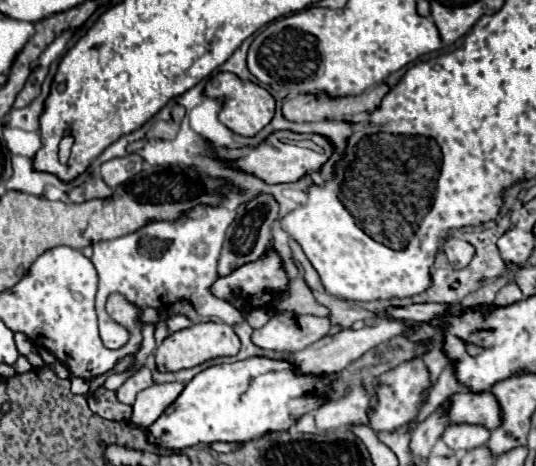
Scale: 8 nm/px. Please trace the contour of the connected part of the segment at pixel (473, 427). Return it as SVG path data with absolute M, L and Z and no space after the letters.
M449 424L443 432L443 442L451 450L473 450L489 440L489 430L477 424Z

